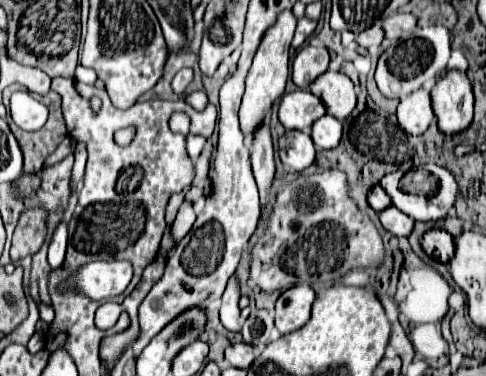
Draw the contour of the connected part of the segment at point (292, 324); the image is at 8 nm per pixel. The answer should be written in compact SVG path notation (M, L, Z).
M298 284L286 290L276 300L276 328L280 334L294 332L310 320L312 304L316 300L314 290L308 284Z

